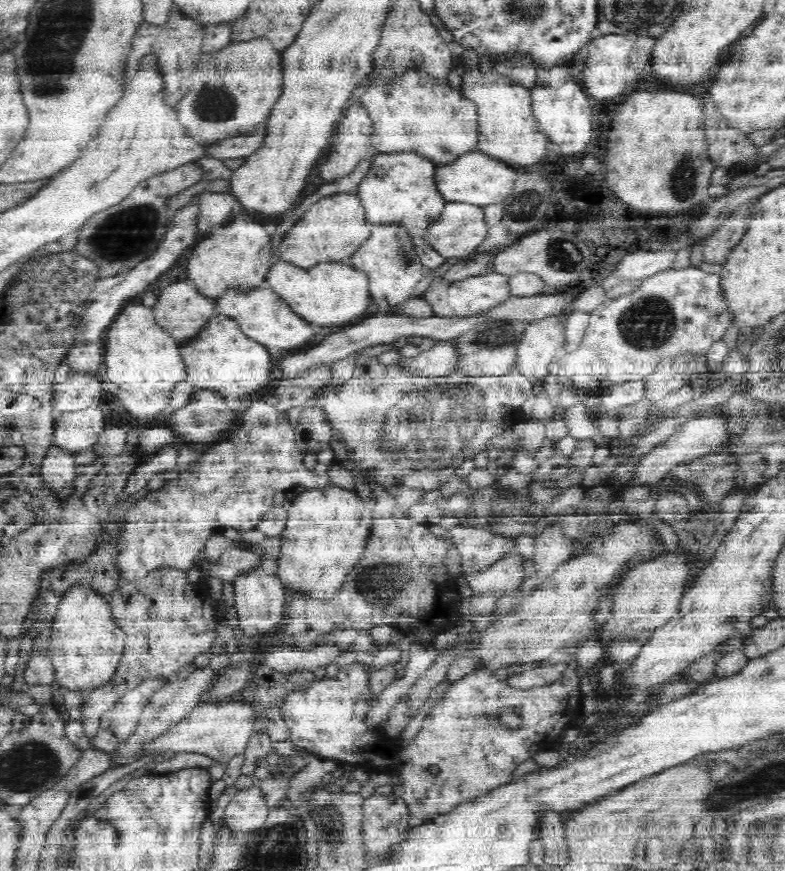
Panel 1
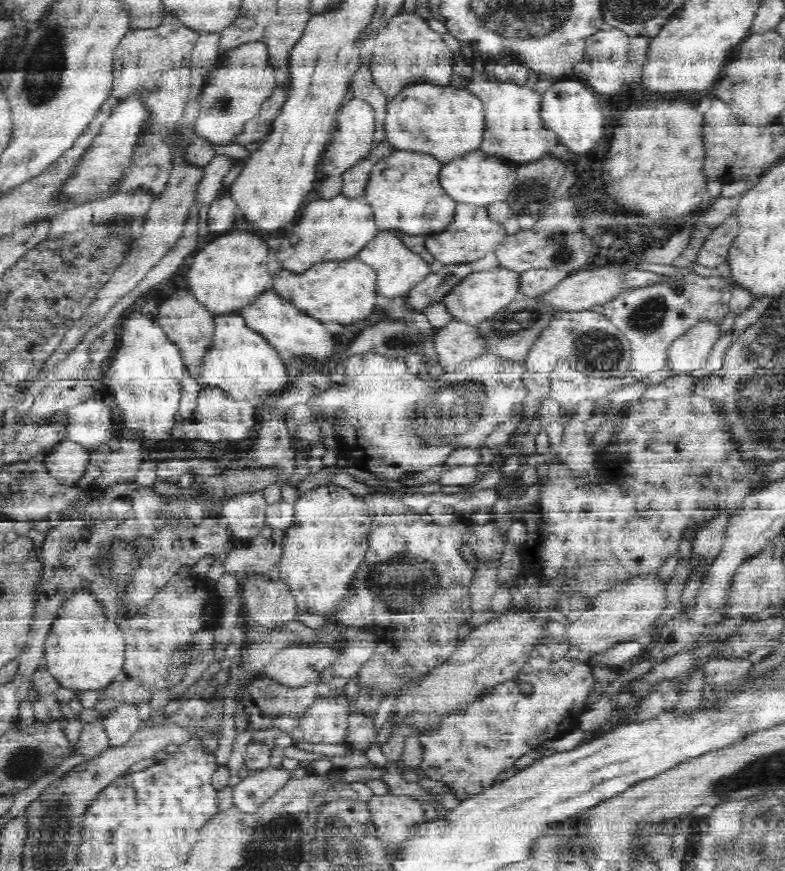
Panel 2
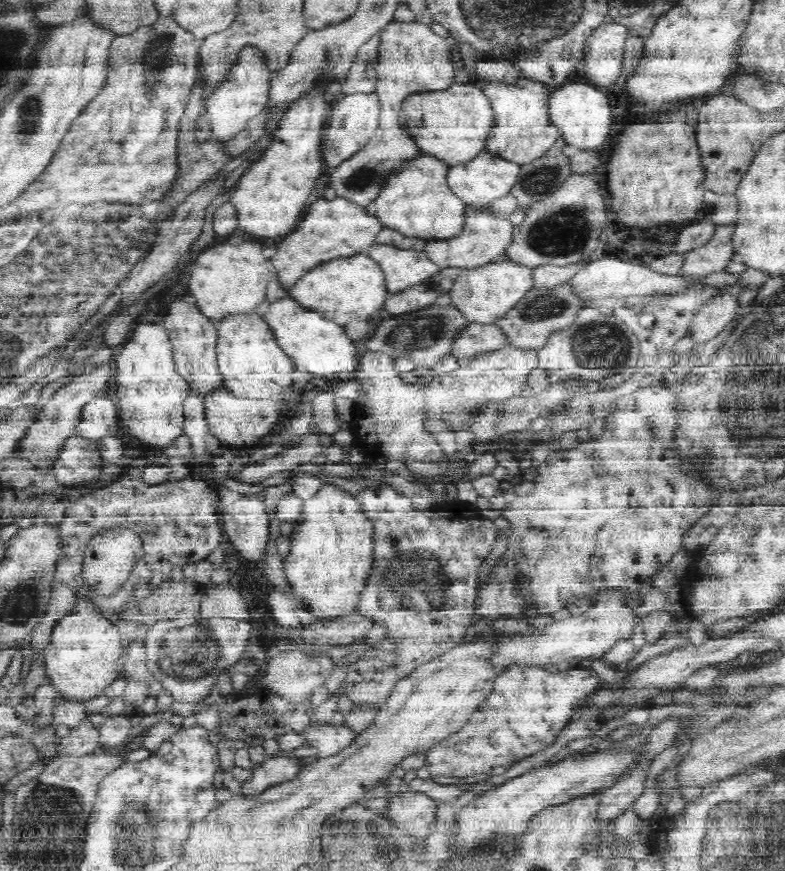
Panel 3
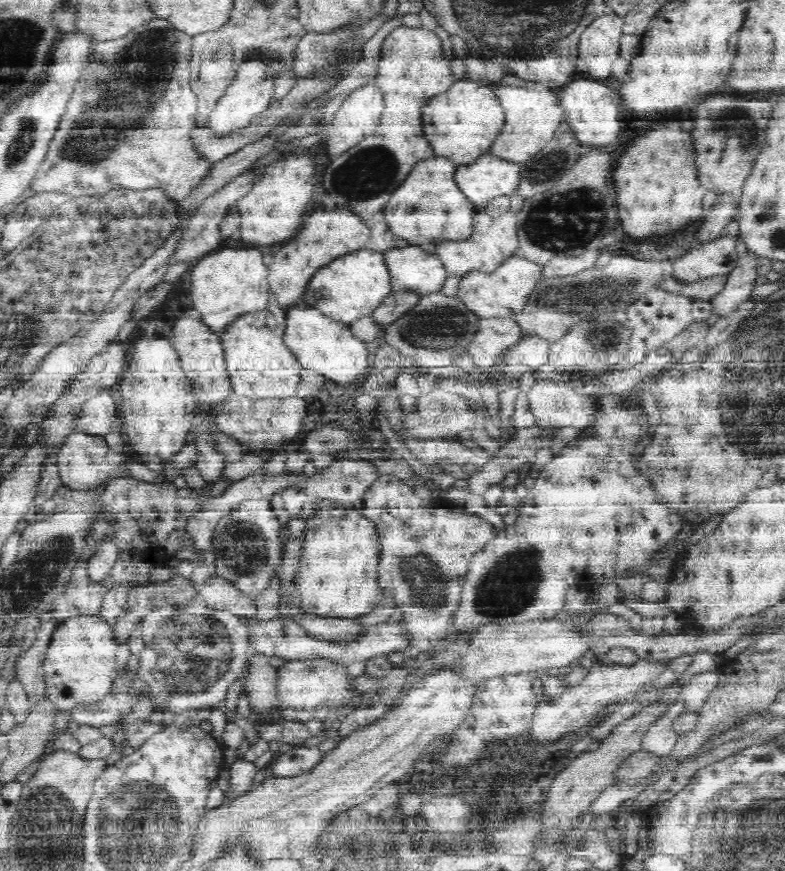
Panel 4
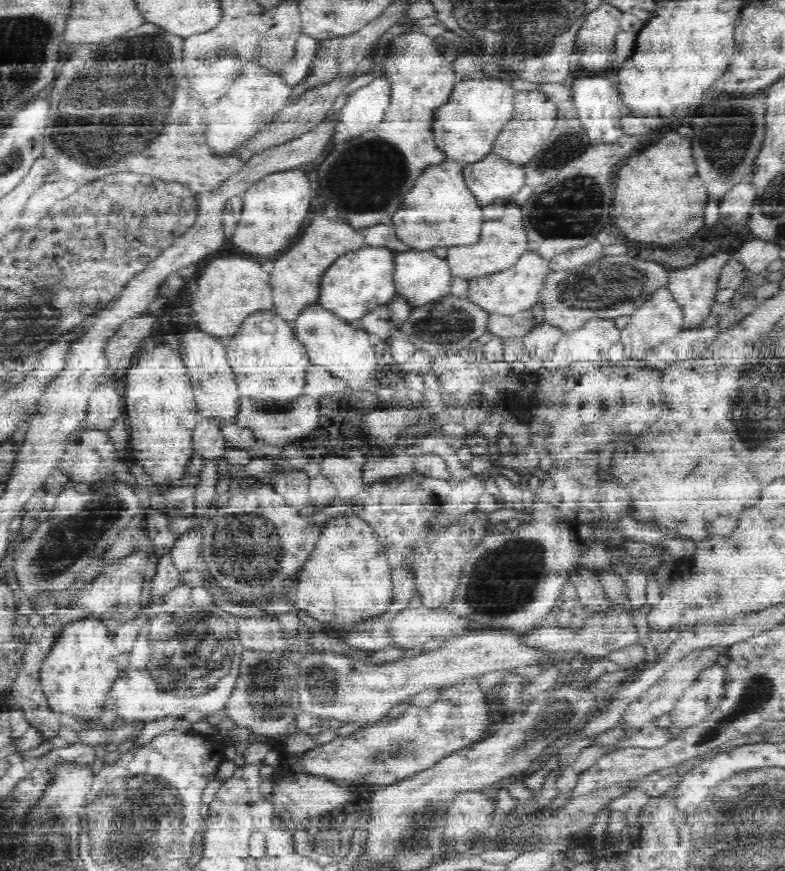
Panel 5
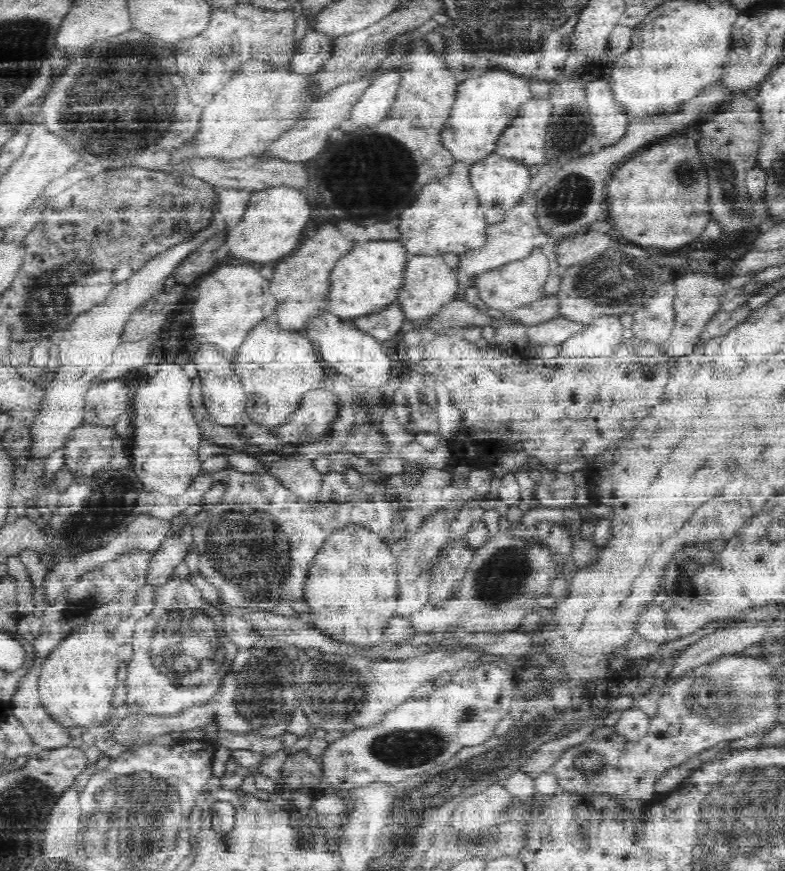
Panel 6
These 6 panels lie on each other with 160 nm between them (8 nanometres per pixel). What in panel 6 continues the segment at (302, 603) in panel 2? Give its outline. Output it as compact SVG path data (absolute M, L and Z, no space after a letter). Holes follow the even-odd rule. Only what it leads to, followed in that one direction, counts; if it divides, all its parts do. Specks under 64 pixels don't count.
M350 525L334 533L313 560L304 600L311 607L312 627L334 645L370 649L388 641L386 628L398 602L398 564L394 556L376 556L380 548L378 535Z

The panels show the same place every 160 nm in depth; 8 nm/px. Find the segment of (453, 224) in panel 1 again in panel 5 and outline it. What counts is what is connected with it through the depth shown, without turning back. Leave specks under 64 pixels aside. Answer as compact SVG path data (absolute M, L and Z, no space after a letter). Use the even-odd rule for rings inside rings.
M512 203L505 205L505 214L498 220L485 221L481 226L481 237L473 245L457 246L447 250L445 258L454 276L472 281L484 277L487 274L497 273L511 268L518 259L532 248L529 239L522 207L520 204Z

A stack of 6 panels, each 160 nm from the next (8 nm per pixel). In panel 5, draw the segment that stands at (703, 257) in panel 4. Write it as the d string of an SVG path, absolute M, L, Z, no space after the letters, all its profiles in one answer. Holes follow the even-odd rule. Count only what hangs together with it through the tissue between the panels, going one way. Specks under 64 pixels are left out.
M720 252L704 259L704 262L700 262L700 264L690 266L690 268L669 271L669 283L666 287L673 294L674 300L680 305L680 309L682 309L683 330L700 327L705 318L709 316L713 304L716 302L718 289L720 289L719 278L727 264L727 255Z

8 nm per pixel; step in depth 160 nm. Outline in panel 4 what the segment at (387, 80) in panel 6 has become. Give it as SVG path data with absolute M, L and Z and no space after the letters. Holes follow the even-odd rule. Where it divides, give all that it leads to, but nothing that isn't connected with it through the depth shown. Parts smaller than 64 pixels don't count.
M372 82L352 91L343 100L328 129L328 154L338 156L369 134L374 134L384 110L382 89L377 83Z

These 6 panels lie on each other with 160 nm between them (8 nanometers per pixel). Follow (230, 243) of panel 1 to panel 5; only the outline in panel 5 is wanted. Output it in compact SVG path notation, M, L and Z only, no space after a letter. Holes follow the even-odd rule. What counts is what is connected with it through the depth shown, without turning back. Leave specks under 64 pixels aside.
M228 256L218 260L206 260L206 264L199 276L198 292L191 296L192 318L198 326L198 330L210 334L216 341L222 344L232 342L236 338L238 330L245 324L248 316L265 313L272 308L272 292L270 292L270 276L266 280L266 272L262 272L262 266L248 258Z

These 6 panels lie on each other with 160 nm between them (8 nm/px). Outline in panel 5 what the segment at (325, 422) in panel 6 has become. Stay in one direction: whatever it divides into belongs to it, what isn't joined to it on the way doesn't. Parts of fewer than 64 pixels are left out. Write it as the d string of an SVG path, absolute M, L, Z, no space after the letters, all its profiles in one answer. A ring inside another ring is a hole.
M302 396L293 402L288 411L283 413L258 412L256 405L246 402L248 398L242 397L241 412L237 416L237 424L241 427L250 428L256 436L256 440L263 441L268 445L289 446L295 441L308 438L312 430L322 426L322 402L314 396Z

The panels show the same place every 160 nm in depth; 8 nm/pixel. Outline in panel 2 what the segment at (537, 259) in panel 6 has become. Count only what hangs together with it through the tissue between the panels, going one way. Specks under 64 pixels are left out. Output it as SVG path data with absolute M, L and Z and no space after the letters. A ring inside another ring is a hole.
M498 266L493 270L472 272L448 292L444 297L443 303L454 319L477 326L479 322L493 317L496 313L500 313L516 298L519 298L522 295L520 283L520 272L502 266Z

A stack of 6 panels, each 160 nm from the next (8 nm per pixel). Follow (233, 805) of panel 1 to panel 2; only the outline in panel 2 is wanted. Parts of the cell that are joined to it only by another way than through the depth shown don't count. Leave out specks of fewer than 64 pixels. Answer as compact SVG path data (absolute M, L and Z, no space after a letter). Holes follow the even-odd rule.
M272 764L254 770L233 786L233 802L240 810L256 810L267 798L278 792L292 778L290 769Z

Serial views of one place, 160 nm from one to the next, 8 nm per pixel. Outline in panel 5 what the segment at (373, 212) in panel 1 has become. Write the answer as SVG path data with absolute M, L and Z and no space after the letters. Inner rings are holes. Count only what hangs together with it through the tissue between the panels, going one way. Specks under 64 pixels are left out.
M446 159L441 165L431 166L418 178L414 192L402 204L402 208L394 214L393 226L397 237L412 251L432 251L433 248L452 248L457 246L473 245L481 237L481 226L485 223L482 206L479 205L473 192L470 192L465 179L465 164Z

